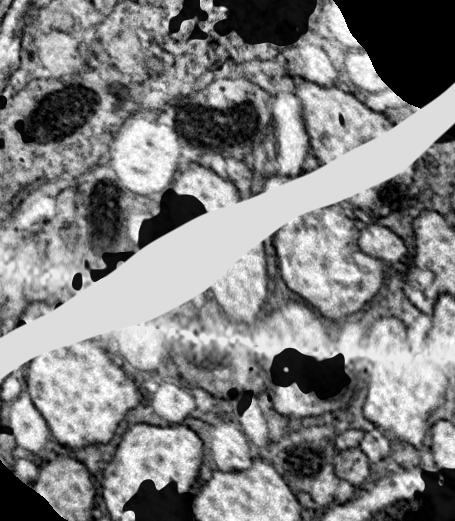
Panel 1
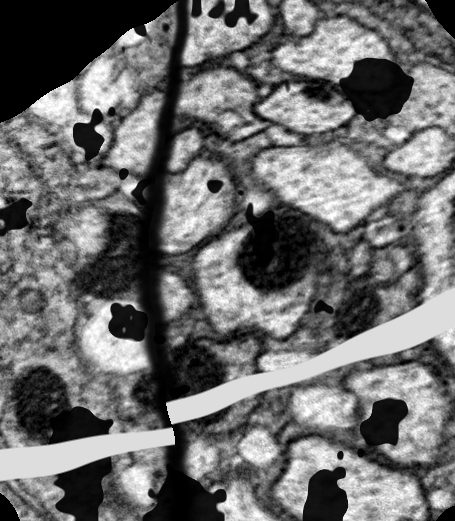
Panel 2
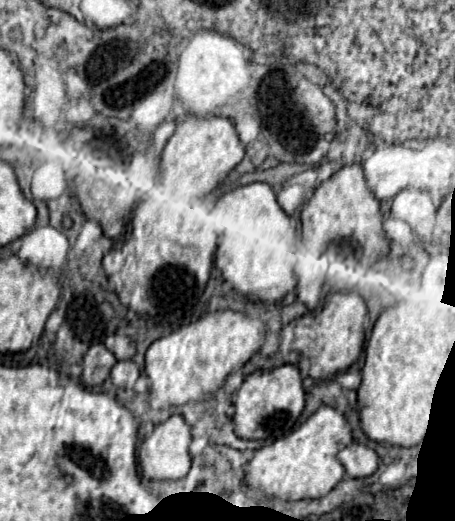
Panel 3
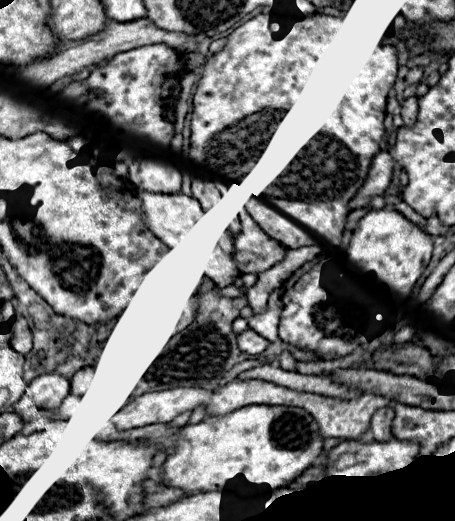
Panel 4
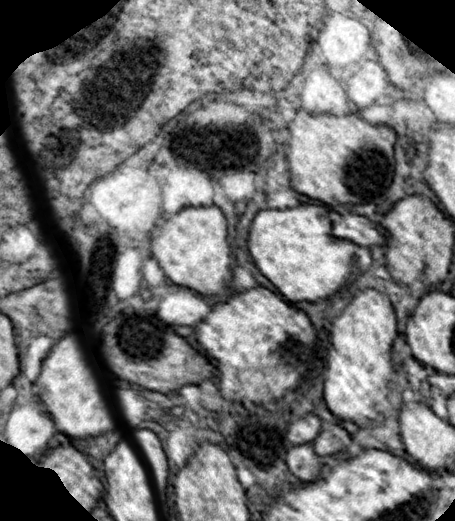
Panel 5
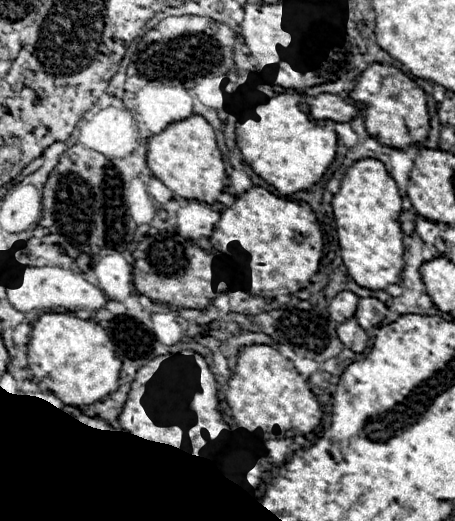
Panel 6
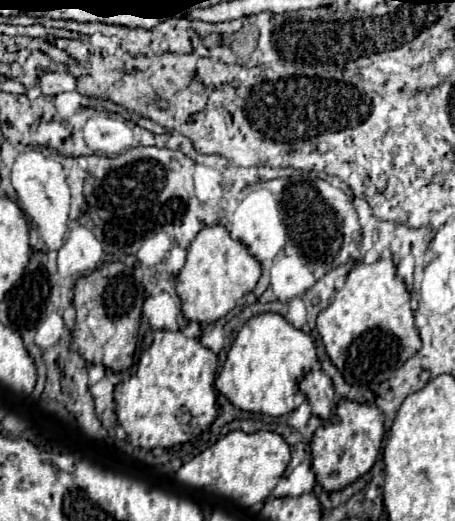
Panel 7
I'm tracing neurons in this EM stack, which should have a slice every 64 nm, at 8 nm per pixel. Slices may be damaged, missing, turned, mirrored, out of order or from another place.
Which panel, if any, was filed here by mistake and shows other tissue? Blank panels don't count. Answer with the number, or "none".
4

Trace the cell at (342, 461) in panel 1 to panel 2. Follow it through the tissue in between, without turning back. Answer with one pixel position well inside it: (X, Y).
(404, 260)

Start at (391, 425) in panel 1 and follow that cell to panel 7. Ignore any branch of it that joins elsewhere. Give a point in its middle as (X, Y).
(240, 470)

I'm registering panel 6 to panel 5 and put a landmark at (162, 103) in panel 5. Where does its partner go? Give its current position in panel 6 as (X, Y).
(117, 35)

